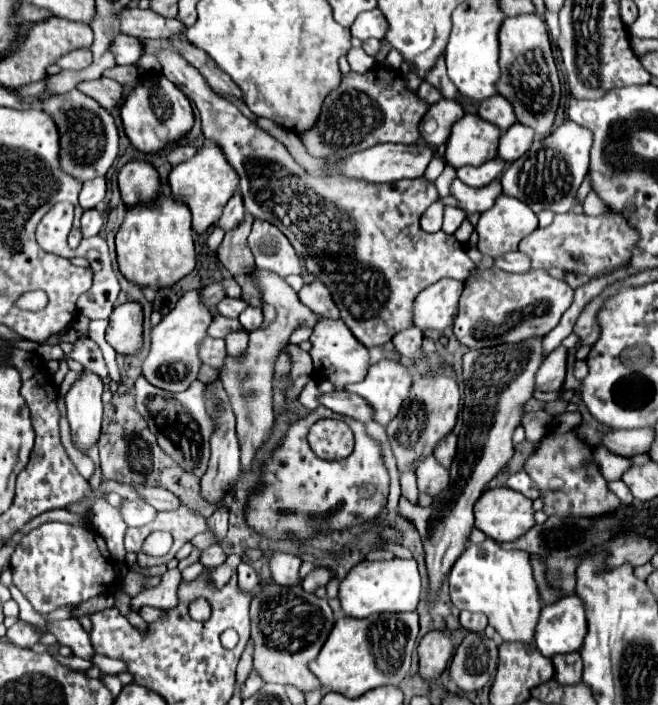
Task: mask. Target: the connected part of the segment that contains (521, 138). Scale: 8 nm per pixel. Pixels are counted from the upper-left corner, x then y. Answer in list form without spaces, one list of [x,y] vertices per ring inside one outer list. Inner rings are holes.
[[[514,123],[508,131],[502,133],[498,155],[504,157],[504,161],[512,163],[512,161],[516,161],[518,157],[522,157],[532,147],[534,137],[536,137],[536,133],[534,133],[532,127]]]

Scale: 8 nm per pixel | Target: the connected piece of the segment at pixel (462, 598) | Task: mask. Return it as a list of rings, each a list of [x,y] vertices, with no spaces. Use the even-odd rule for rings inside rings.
[[[486,539],[478,545],[468,545],[448,573],[450,597],[458,609],[482,611],[490,625],[500,633],[504,641],[530,643],[534,627],[540,617],[542,601],[538,585],[532,575],[530,555],[518,549],[502,549],[496,541]]]

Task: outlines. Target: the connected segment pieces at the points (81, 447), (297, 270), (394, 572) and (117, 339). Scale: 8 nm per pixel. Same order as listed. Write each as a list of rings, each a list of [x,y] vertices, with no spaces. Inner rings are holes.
[[[86,373],[72,385],[72,389],[66,395],[72,443],[82,453],[86,453],[100,439],[102,391],[104,391],[102,379],[94,373]]]
[[[254,221],[248,245],[258,269],[276,273],[280,277],[302,275],[302,259],[274,225],[268,225],[266,221]]]
[[[390,559],[390,561],[362,561],[358,563],[346,579],[340,583],[338,599],[342,611],[350,617],[364,619],[372,613],[384,611],[416,611],[422,593],[422,581],[418,565],[414,559]]]
[[[122,303],[114,307],[110,315],[110,325],[106,331],[106,341],[122,355],[134,355],[142,347],[142,305]]]

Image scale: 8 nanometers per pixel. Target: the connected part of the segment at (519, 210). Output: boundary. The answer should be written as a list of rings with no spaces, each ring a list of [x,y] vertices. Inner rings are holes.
[[[502,193],[494,207],[484,211],[478,219],[478,249],[490,257],[516,251],[518,243],[536,227],[538,217],[532,213],[532,209],[528,209],[528,205],[524,205],[520,199]]]

